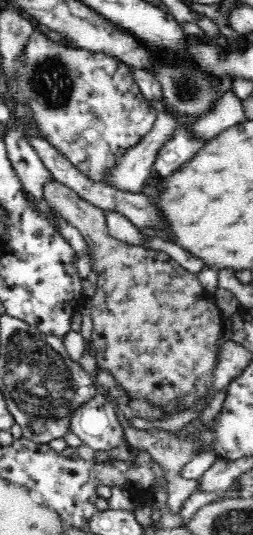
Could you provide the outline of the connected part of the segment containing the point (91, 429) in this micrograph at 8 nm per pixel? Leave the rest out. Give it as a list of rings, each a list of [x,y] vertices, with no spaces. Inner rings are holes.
[[[98,393],[72,417],[72,432],[94,450],[110,450],[128,444],[122,420],[114,404]]]

